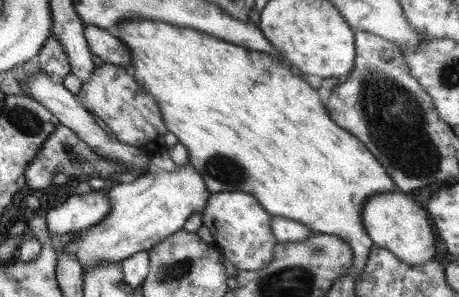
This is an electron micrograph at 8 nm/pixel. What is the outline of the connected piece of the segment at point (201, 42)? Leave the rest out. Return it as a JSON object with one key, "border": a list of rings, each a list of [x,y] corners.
{"border":[[[126,18],[120,21],[112,32],[120,41],[124,42],[124,46],[128,46],[130,54],[132,54],[132,63],[130,63],[128,73],[131,73],[138,84],[142,85],[142,90],[148,92],[156,104],[158,104],[164,125],[170,133],[174,133],[178,141],[188,150],[188,164],[196,168],[203,177],[206,189],[209,193],[241,191],[253,195],[259,204],[272,216],[280,216],[301,224],[307,225],[308,229],[314,233],[330,234],[343,239],[353,251],[353,264],[350,271],[357,276],[361,274],[362,268],[369,259],[370,250],[375,243],[369,238],[364,229],[361,209],[368,197],[375,193],[391,192],[399,190],[392,181],[392,178],[386,173],[384,166],[378,162],[378,159],[364,147],[364,144],[351,133],[346,133],[344,129],[340,129],[332,118],[328,115],[325,104],[318,96],[318,91],[309,85],[299,73],[295,73],[290,65],[284,65],[282,61],[278,61],[276,57],[270,57],[268,53],[258,53],[258,51],[250,51],[244,49],[240,45],[232,45],[219,38],[212,37],[210,34],[195,31],[185,27],[178,27],[163,22],[153,22],[144,18]]]}

